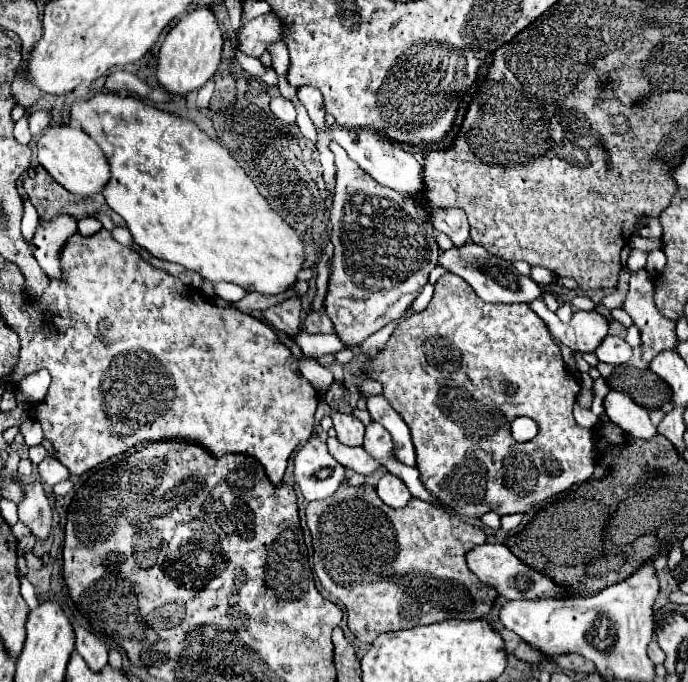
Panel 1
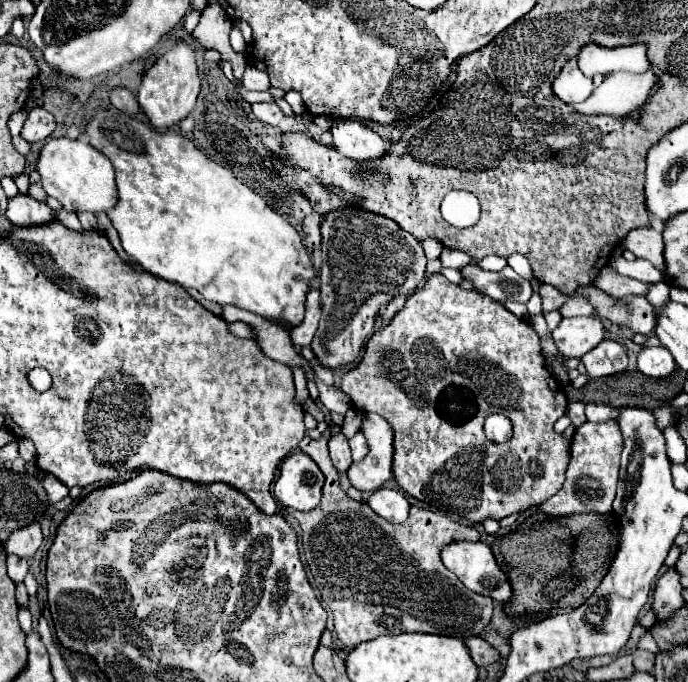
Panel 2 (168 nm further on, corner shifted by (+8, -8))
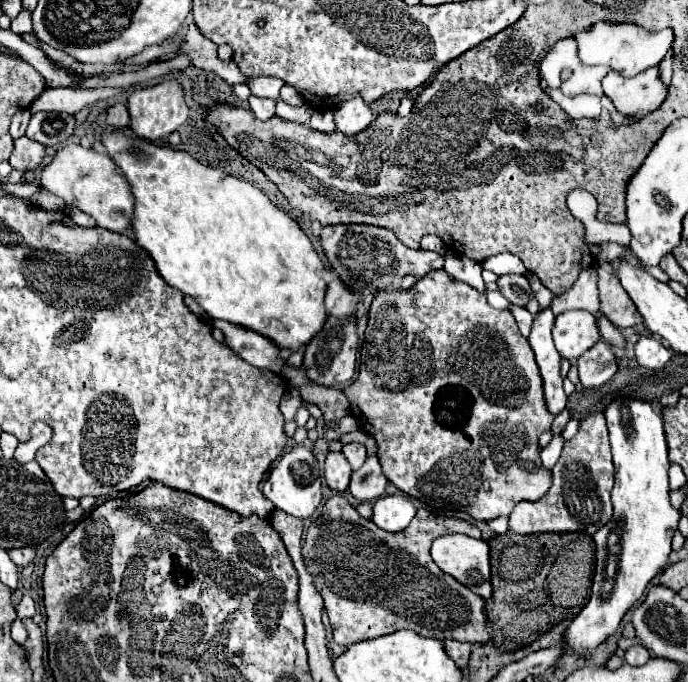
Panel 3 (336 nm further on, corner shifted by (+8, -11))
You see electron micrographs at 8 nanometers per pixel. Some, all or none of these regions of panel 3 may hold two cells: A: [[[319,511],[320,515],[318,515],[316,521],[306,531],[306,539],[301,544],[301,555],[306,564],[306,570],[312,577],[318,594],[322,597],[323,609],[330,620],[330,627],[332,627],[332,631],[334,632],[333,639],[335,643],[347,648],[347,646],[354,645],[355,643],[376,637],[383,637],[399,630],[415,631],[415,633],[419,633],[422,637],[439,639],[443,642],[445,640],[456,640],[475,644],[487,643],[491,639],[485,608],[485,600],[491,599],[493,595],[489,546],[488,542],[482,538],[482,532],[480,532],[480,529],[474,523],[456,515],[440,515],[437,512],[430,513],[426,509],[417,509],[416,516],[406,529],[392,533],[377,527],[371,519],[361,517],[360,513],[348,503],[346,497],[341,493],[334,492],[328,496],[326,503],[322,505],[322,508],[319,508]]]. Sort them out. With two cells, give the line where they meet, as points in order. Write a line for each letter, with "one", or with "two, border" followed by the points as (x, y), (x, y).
A: two, border (481, 538), (463, 533), (442, 534), (431, 543), (430, 555), (444, 572), (484, 600)

